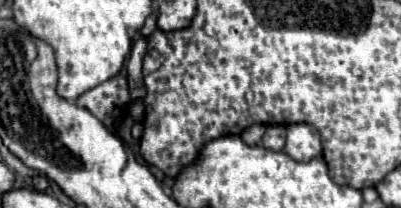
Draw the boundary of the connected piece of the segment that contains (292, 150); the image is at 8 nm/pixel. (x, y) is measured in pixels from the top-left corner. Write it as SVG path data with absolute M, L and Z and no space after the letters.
M290 124L284 152L296 162L310 162L322 154L322 142L316 128L310 124Z

